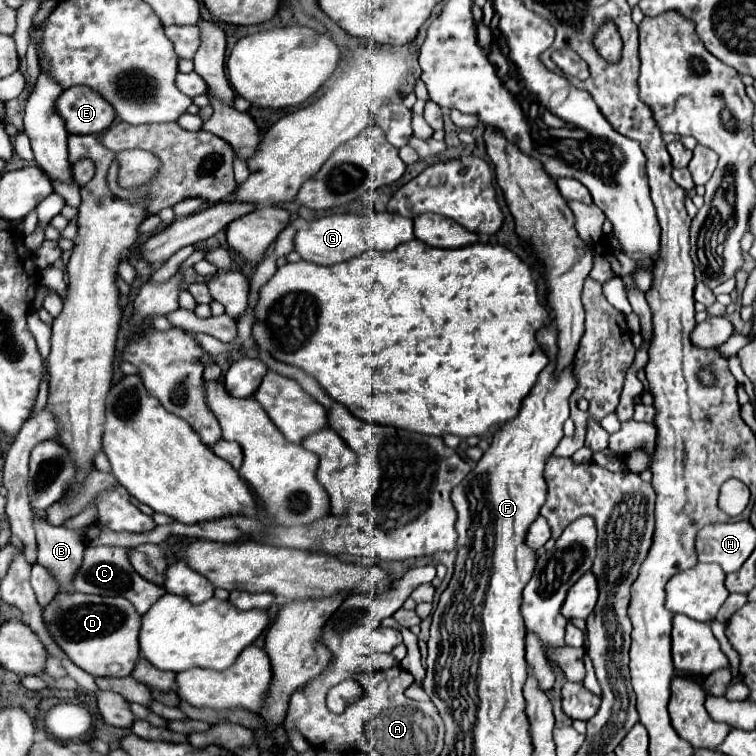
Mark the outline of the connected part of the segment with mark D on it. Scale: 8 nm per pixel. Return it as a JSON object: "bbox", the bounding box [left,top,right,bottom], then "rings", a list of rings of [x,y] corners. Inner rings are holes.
{"bbox":[43,594,141,676],"rings":[[[57,594],[55,600],[43,610],[45,624],[53,636],[53,640],[61,646],[61,650],[75,662],[79,668],[89,672],[91,676],[129,676],[139,658],[139,630],[141,630],[141,614],[133,608],[129,600],[123,596],[89,596],[89,594]]]}

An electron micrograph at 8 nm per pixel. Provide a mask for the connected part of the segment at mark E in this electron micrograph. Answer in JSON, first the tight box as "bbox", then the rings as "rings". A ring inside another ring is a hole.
{"bbox":[57,86,115,134],"rings":[[[87,86],[63,90],[57,100],[57,112],[65,120],[69,134],[101,134],[115,120],[113,106]]]}

